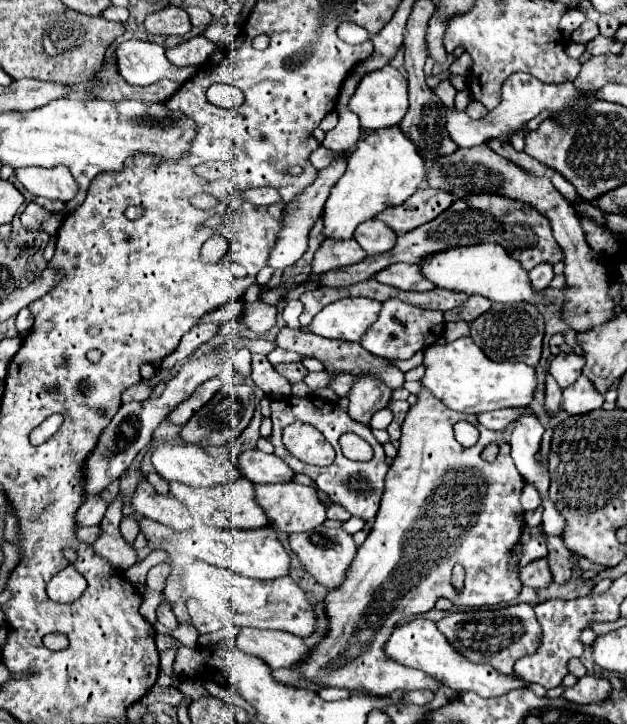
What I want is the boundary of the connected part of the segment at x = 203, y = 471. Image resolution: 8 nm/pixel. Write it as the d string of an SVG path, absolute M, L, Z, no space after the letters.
M154 442L154 452L152 452L152 464L156 472L164 480L178 480L182 484L190 486L216 486L216 484L228 484L234 478L240 476L238 468L232 462L222 462L220 458L214 458L206 454L202 448L194 446L176 446L170 442Z

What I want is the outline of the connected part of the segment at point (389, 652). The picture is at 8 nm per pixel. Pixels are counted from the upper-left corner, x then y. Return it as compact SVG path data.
M416 618L410 620L406 624L400 624L392 630L392 636L388 640L388 644L384 644L384 654L408 668L416 668L426 672L428 676L436 678L438 682L442 682L444 686L452 688L452 690L472 690L482 698L492 698L492 696L502 696L510 690L522 688L526 686L524 680L516 678L516 676L504 676L500 672L496 672L492 666L486 664L472 664L468 662L464 656L460 656L444 638L444 634L436 628L436 624L432 620L426 618Z

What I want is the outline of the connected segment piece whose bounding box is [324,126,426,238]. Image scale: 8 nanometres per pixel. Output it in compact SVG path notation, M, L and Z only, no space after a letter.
M384 128L368 134L356 144L356 150L348 156L344 176L330 190L324 204L324 236L352 238L360 222L372 220L390 206L404 204L424 182L424 172L424 156L420 156L420 150L404 136L402 128Z

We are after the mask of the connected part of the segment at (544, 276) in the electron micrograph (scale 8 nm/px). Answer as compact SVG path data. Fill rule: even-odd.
M538 264L536 268L532 268L530 272L530 282L536 290L544 290L548 288L550 280L554 278L554 266L552 264Z

